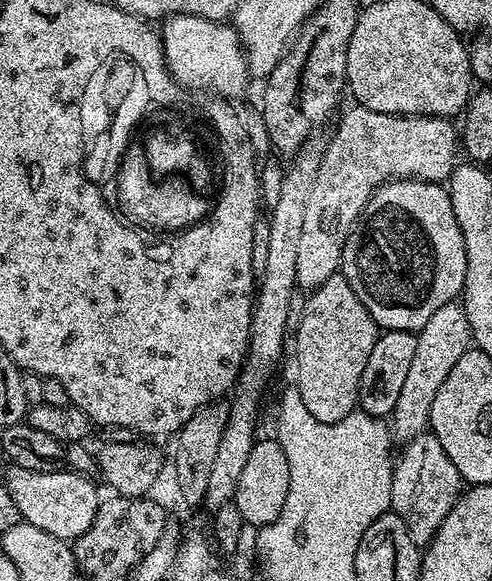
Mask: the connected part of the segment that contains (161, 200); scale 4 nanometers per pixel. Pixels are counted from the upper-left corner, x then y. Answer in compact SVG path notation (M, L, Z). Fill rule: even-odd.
M144 143L128 144L123 152L115 179L115 204L122 217L167 234L182 231L206 217L209 202L207 204L205 200L207 198L204 195L188 189L185 189L186 191L179 188L174 189L165 184L167 183L159 181L150 171ZM135 196L137 196L137 202L135 202Z

